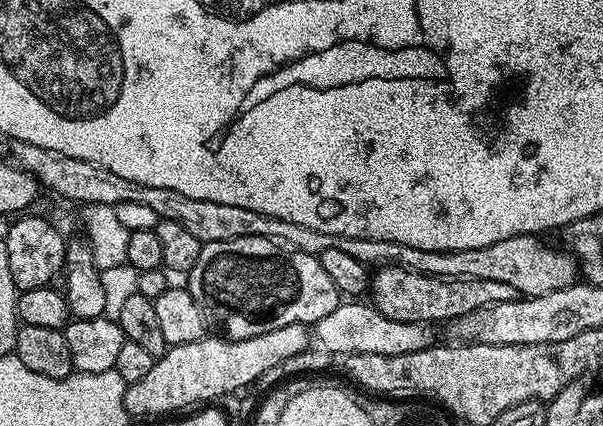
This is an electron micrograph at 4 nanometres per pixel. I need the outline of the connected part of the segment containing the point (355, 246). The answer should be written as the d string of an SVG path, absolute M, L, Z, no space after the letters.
M16 143L16 166L23 167L25 171L35 175L37 182L43 188L69 199L72 203L87 205L89 203L101 203L116 208L122 205L122 201L138 201L158 213L160 220L169 219L178 221L188 232L194 233L194 237L200 239L201 244L213 243L214 241L230 241L238 237L262 237L281 248L307 255L320 256L326 249L342 249L342 253L350 253L358 262L372 269L379 269L389 265L408 267L411 271L421 271L427 275L439 275L441 279L481 279L482 281L502 281L502 285L514 285L521 296L545 295L551 291L557 291L563 287L571 287L578 279L578 264L567 250L559 251L548 243L539 243L541 240L534 235L519 235L510 237L506 241L494 241L494 245L486 245L482 249L462 249L461 251L423 251L422 249L410 249L406 245L398 245L394 241L374 241L373 239L347 239L341 235L327 235L318 233L318 229L306 229L306 225L294 225L290 221L282 221L274 217L266 217L262 213L254 213L250 209L238 209L238 205L218 205L218 201L194 201L194 197L182 197L182 193L174 193L174 189L154 189L150 185L138 185L138 181L126 181L126 177L118 177L118 173L110 173L110 169L102 169L102 165L94 165L90 161L78 161L78 157L66 157L59 155L54 149L42 149L38 145L29 143Z

